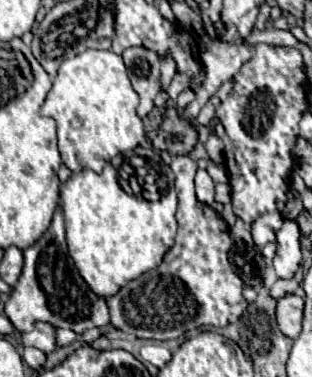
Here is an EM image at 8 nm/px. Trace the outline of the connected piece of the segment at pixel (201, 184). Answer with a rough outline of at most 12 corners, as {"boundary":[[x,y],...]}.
{"boundary":[[206,170],[196,172],[200,202],[214,204],[214,182]]}

